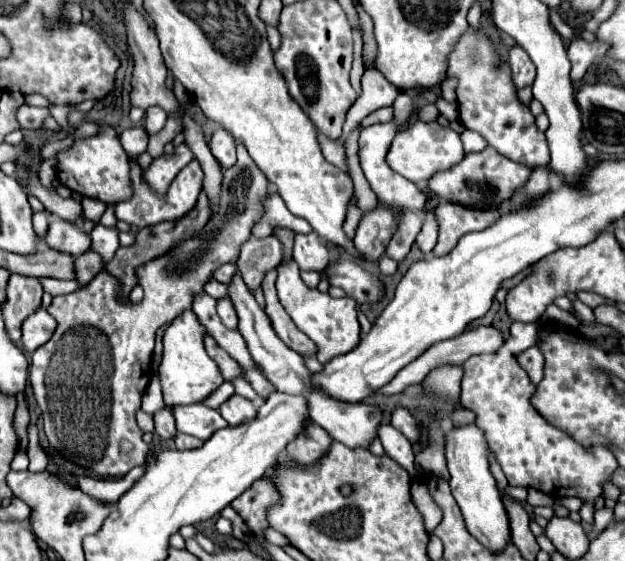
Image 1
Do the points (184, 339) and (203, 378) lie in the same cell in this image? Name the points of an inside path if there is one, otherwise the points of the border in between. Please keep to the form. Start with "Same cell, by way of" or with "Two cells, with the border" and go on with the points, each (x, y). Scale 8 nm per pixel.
Same cell, by way of (200, 357)

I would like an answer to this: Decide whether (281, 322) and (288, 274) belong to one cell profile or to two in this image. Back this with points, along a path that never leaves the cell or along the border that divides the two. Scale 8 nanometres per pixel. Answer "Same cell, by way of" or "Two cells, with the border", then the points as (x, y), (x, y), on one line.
Two cells, with the border (277, 268), (276, 290), (279, 301), (283, 305), (284, 310), (289, 314), (289, 317), (291, 317), (292, 322), (315, 343), (317, 348), (316, 354)

